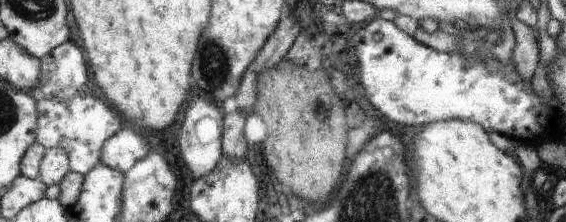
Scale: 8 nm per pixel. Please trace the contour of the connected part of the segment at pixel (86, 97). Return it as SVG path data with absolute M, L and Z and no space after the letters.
M87 86L78 90L72 98L56 102L42 99L36 103L38 120L36 142L49 148L63 148L70 157L71 170L87 175L92 168L98 166L102 159L102 150L108 139L122 131L121 116L118 116L104 100L94 96Z

